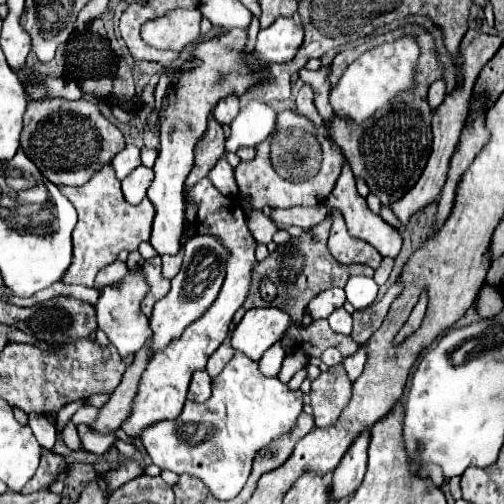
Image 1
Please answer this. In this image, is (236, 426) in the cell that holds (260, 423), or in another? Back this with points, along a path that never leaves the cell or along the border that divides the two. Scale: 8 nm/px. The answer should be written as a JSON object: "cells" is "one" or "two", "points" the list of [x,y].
{"cells":"one","points":[[248,425]]}

